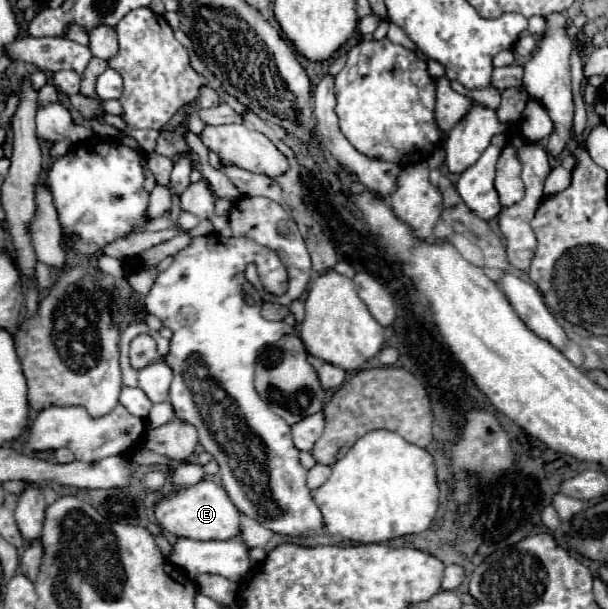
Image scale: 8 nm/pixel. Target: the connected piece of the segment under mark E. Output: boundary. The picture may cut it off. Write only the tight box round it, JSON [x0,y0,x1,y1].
[156,480,240,540]

